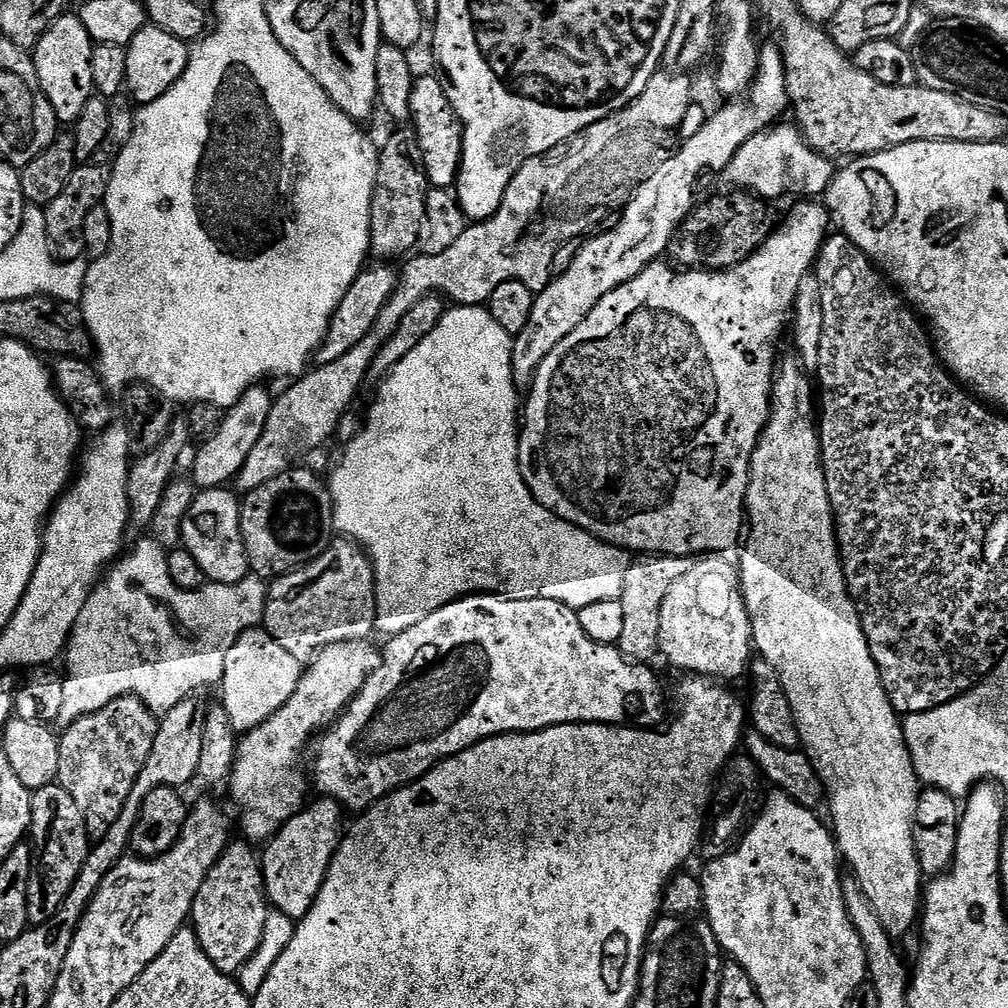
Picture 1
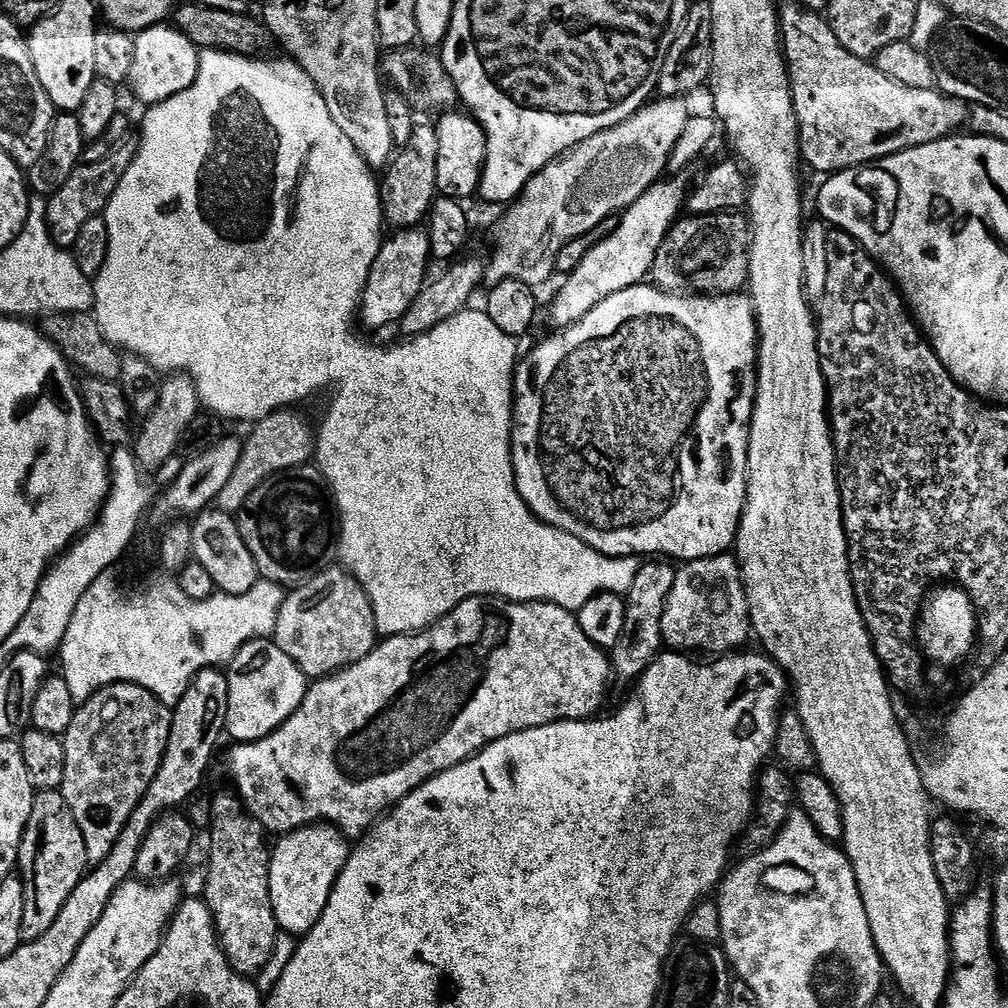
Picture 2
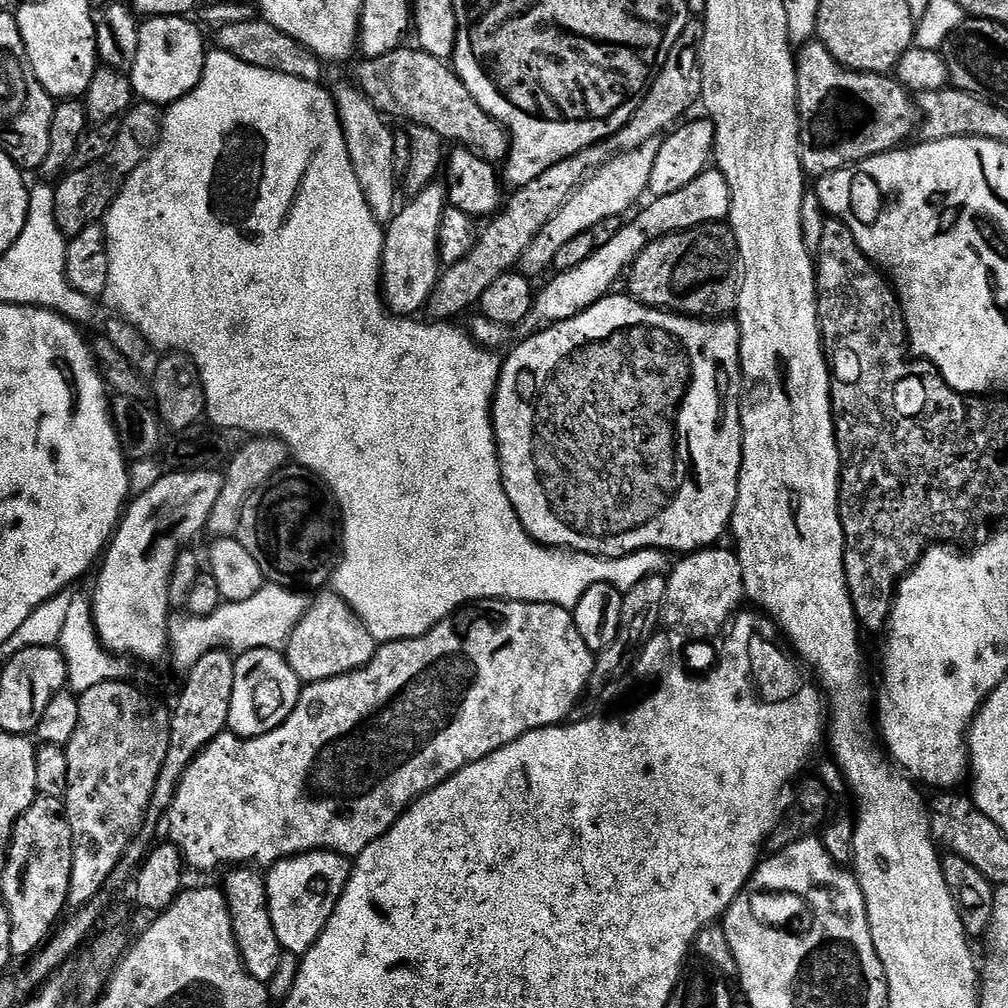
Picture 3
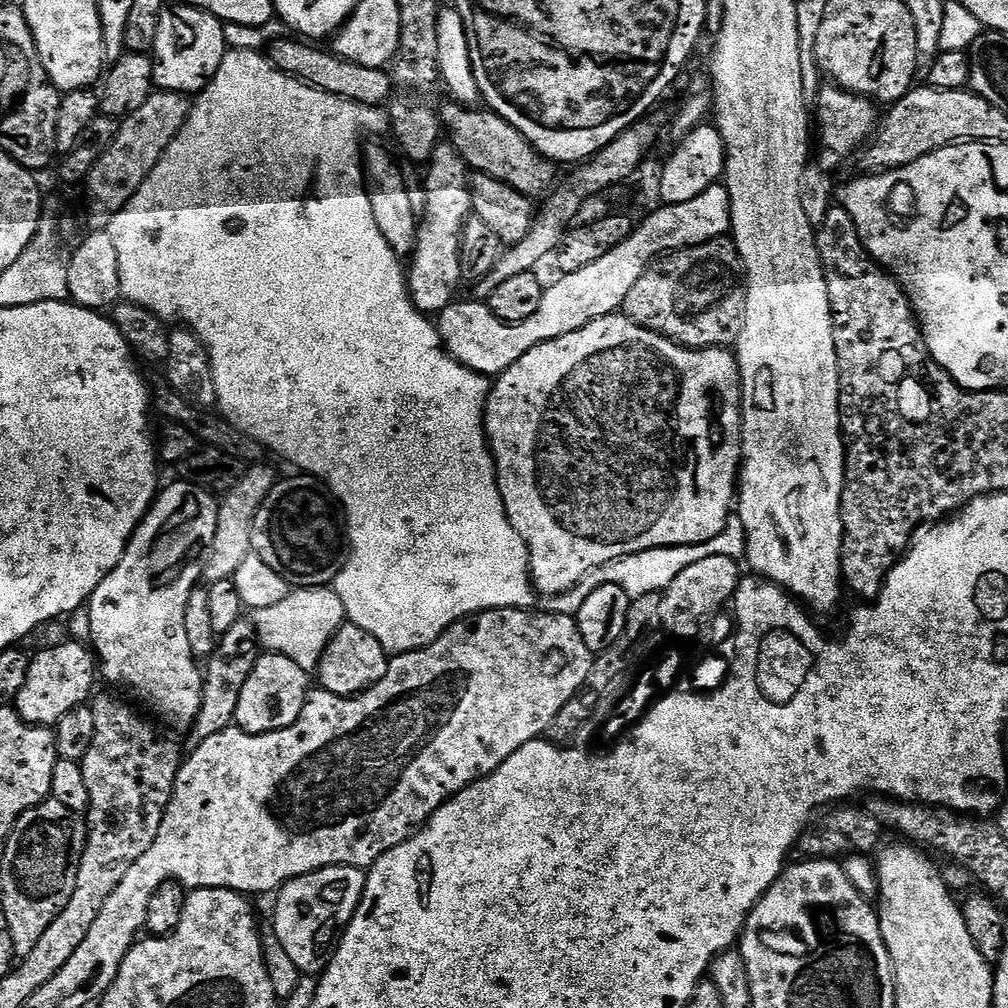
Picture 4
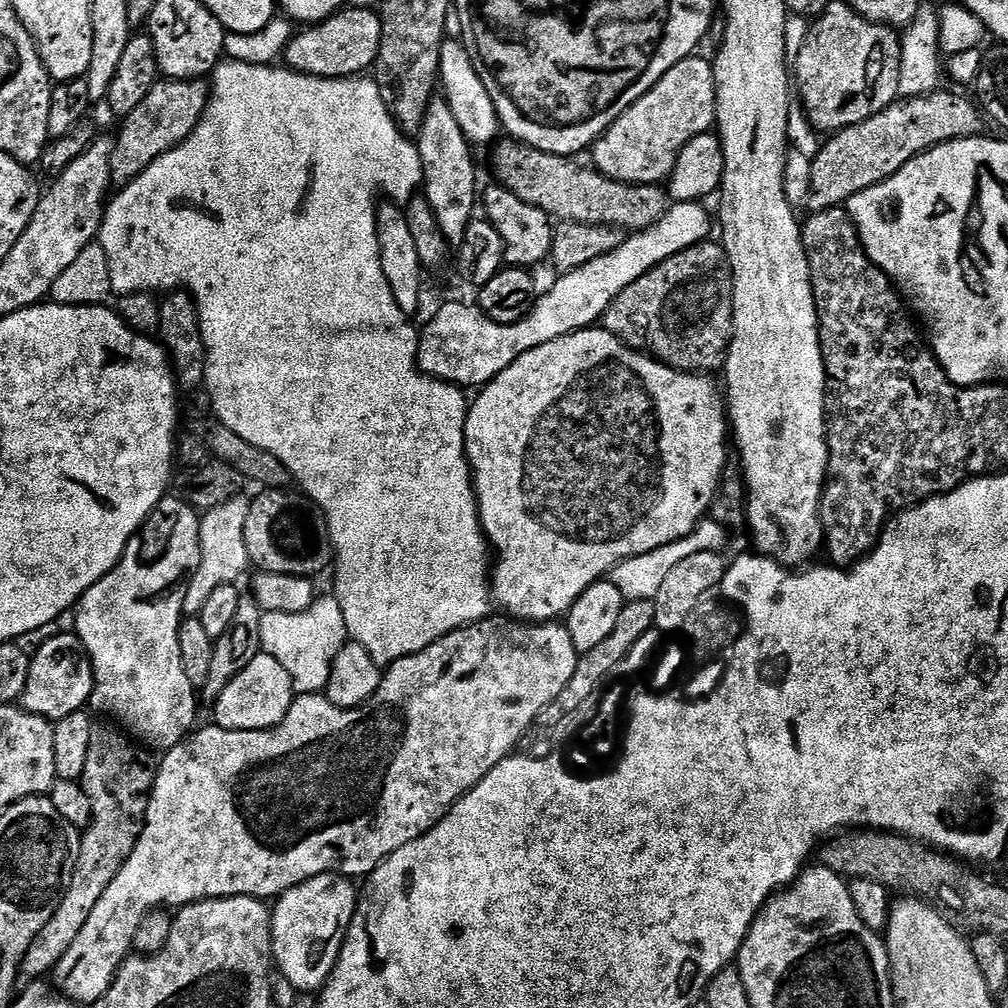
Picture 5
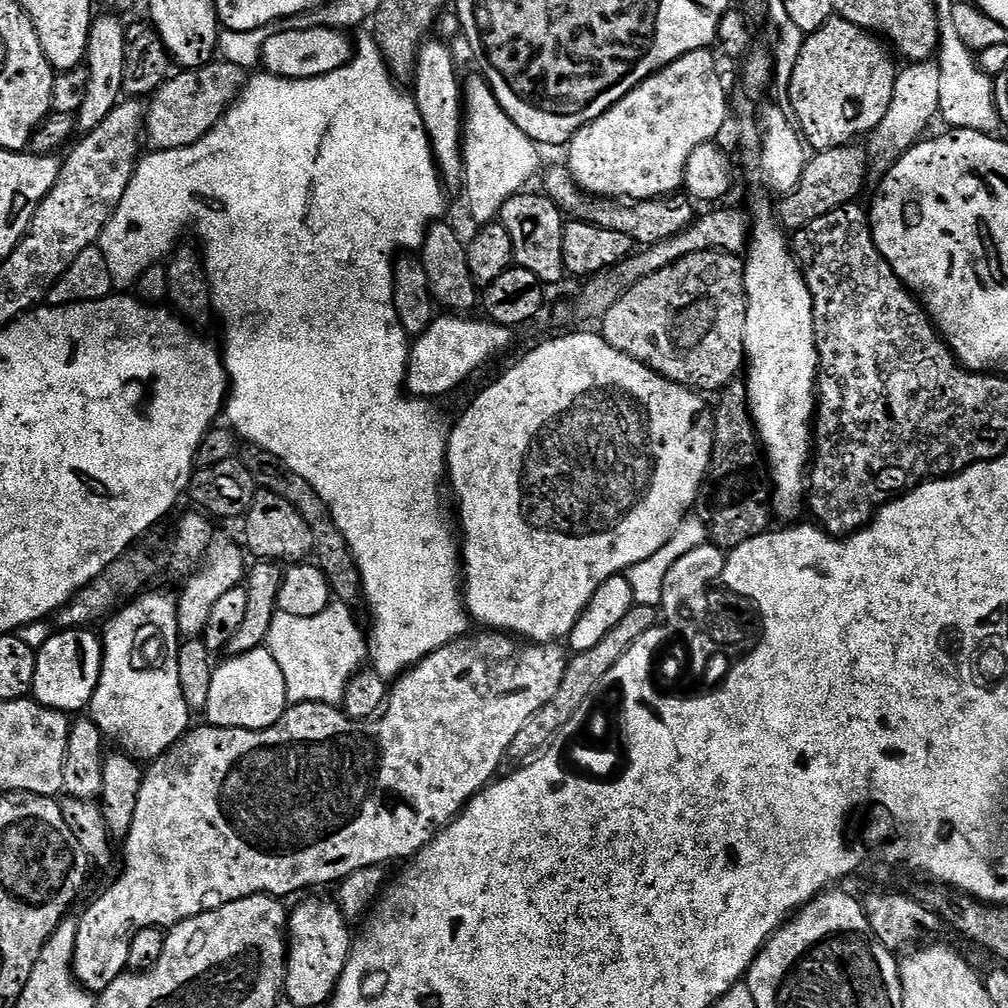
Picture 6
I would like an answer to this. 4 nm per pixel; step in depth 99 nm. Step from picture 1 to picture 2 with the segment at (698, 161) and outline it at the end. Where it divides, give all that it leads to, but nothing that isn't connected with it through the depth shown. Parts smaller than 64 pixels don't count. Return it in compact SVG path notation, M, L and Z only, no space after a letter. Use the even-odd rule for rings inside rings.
M680 178L668 179L652 184L650 190L638 198L638 202L634 202L622 213L620 224L618 220L604 239L596 241L579 266L563 277L564 285L557 290L552 300L552 320L557 324L557 329L563 330L586 318L586 314L590 314L598 302L610 298L610 294L618 294L618 290L626 290L649 279L662 242L686 208L686 188L684 192L683 182Z

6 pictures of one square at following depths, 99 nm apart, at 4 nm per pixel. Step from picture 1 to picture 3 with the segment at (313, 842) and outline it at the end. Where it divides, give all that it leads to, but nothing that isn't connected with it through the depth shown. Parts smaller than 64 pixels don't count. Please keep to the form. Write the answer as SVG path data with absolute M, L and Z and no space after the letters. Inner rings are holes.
M327 850L290 856L267 869L270 922L285 953L303 954L314 947L316 939L324 933L324 928L330 922L350 877L352 864L349 857Z

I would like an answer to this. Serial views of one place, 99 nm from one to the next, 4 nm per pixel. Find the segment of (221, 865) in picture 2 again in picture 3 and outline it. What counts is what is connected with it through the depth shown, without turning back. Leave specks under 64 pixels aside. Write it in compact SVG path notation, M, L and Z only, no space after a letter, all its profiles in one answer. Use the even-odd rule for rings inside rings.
M236 866L222 883L224 897L228 900L228 909L232 919L232 929L236 935L236 944L240 947L240 957L256 980L269 982L276 976L280 968L280 956L282 949L278 938L274 934L274 926L270 922L270 910L268 909L268 885L265 877L256 872L252 866Z

